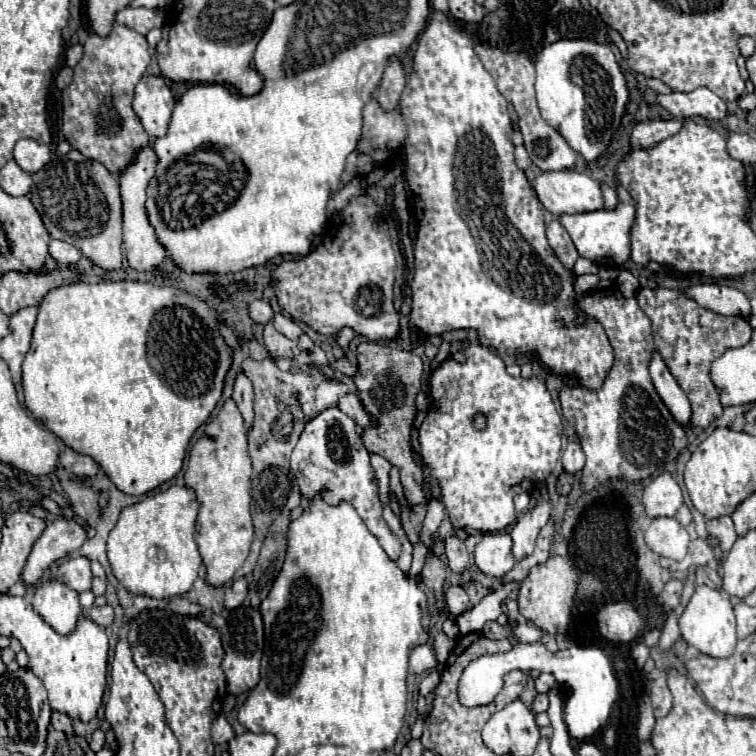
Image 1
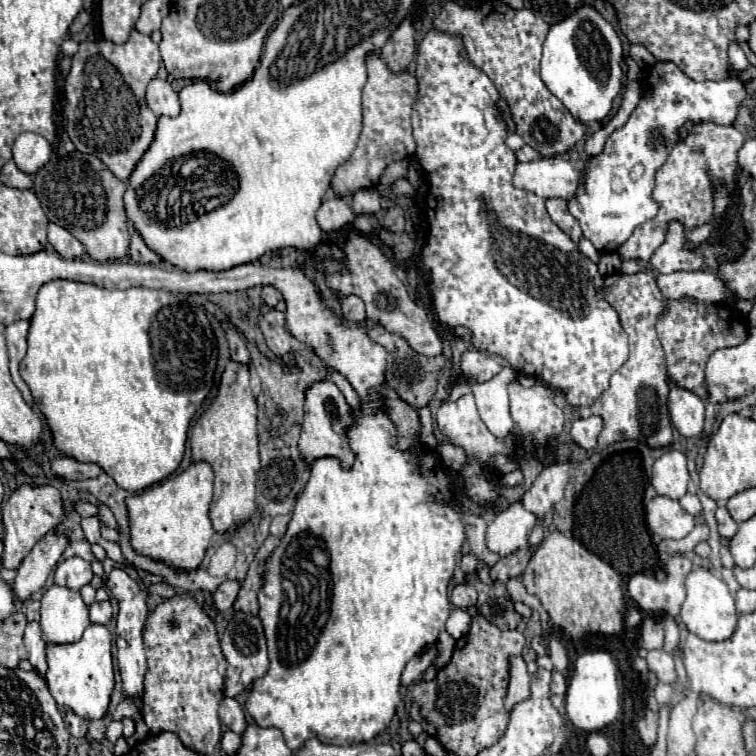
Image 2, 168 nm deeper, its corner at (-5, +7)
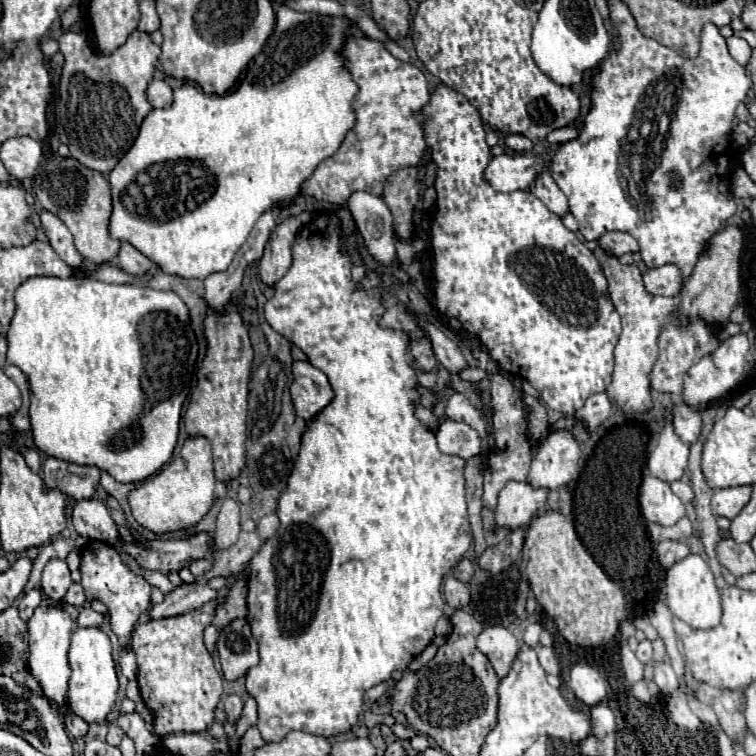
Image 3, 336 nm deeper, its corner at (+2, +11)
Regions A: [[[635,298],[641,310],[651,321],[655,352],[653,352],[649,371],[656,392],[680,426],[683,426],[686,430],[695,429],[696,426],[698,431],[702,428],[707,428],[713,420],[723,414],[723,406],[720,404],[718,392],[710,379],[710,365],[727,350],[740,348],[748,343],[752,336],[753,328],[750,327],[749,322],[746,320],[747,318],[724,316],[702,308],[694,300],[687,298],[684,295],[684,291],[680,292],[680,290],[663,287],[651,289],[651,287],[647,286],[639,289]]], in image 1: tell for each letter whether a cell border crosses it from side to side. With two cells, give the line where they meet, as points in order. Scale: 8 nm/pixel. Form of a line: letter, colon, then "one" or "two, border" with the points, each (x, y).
A: two, border (655, 352), (661, 358), (690, 403), (691, 427)

